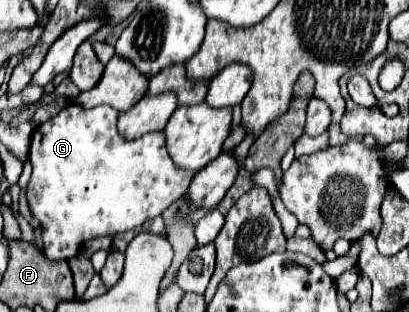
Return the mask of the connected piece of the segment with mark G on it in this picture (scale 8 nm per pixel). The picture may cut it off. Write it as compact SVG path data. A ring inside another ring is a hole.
M71 104L55 114L51 120L39 124L33 132L29 148L29 162L33 166L33 174L27 184L27 202L33 218L41 222L43 254L51 262L69 260L73 258L73 254L81 254L83 244L93 238L115 236L119 232L141 228L143 222L163 214L189 188L193 172L181 170L173 164L165 148L163 132L151 132L127 142L117 134L117 114L119 112L111 106L95 106L87 110Z

